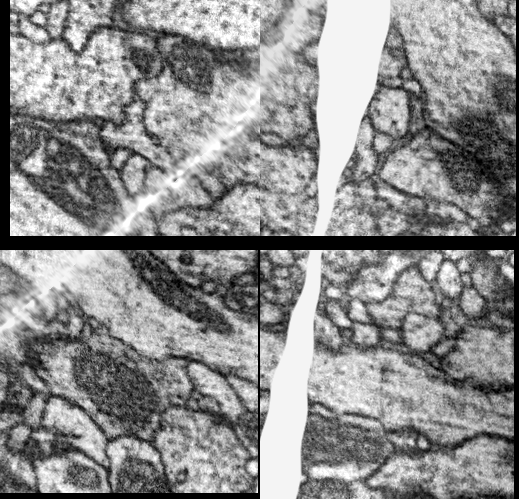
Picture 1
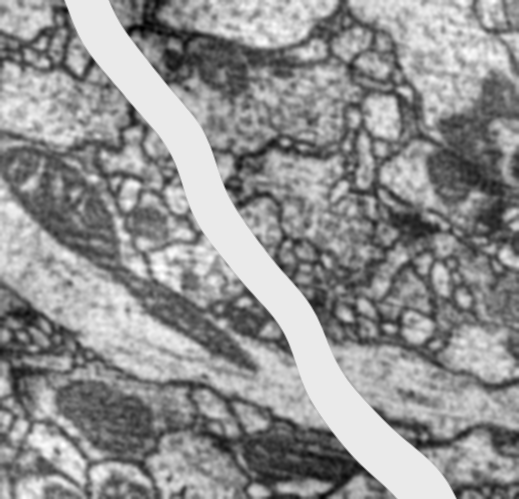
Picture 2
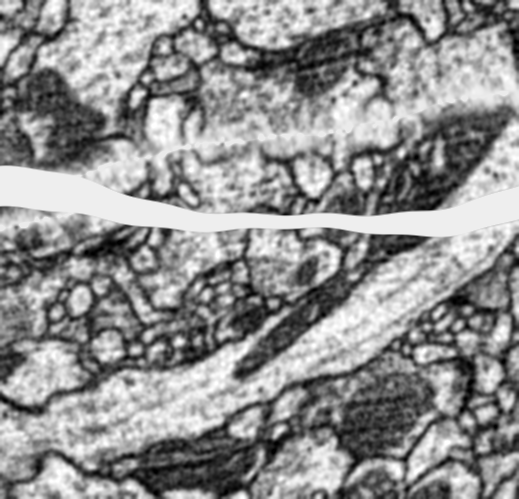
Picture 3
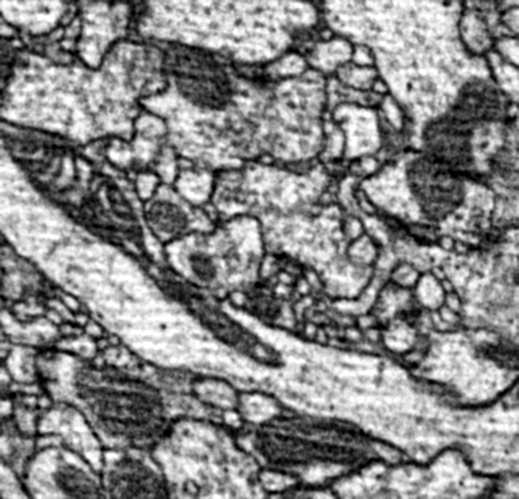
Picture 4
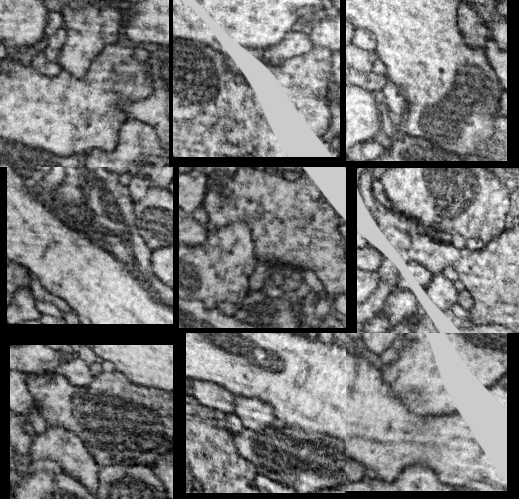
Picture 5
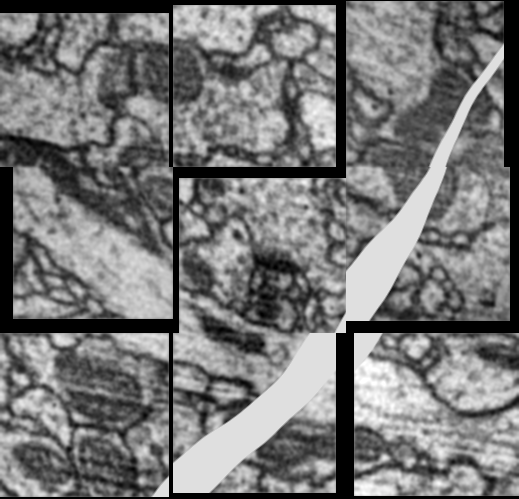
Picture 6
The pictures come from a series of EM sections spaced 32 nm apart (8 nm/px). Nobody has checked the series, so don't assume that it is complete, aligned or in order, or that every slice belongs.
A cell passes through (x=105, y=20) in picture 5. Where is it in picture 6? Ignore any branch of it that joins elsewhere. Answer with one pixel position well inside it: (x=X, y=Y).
(x=83, y=30)

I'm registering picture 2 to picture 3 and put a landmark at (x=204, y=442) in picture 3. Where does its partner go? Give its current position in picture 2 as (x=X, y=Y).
(x=289, y=432)

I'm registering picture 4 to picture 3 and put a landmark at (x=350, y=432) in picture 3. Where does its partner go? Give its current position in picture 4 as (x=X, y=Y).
(x=160, y=425)

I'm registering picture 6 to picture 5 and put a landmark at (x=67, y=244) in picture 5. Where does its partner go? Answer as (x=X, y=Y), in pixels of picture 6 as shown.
(x=77, y=217)

